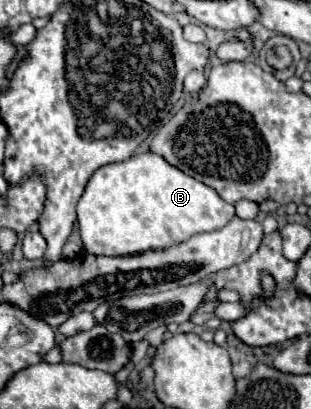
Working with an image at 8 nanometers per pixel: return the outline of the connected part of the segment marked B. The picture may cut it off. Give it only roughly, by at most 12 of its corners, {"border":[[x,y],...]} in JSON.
{"border":[[155,152],[97,168],[77,204],[89,254],[211,232],[233,204]]}

